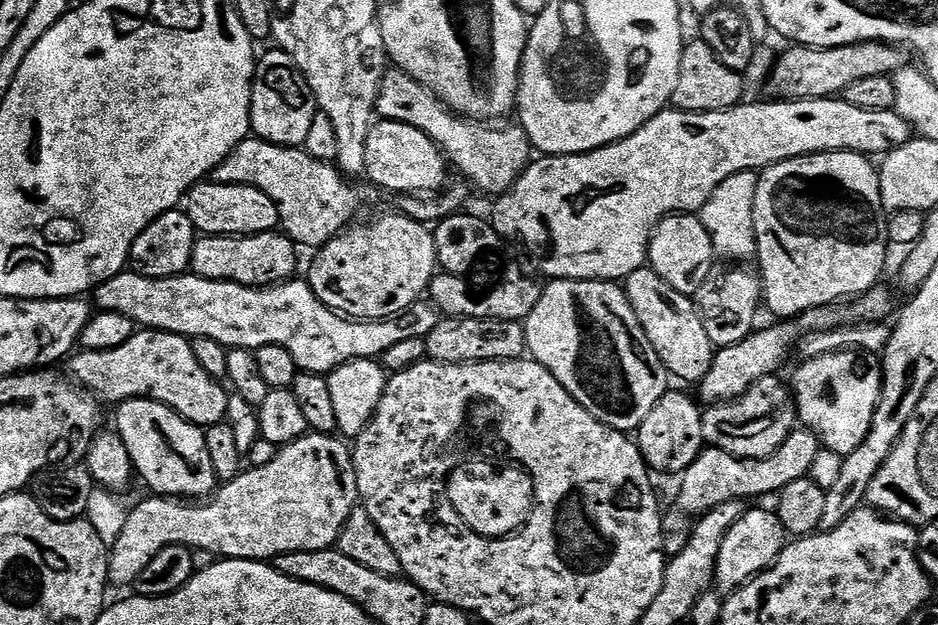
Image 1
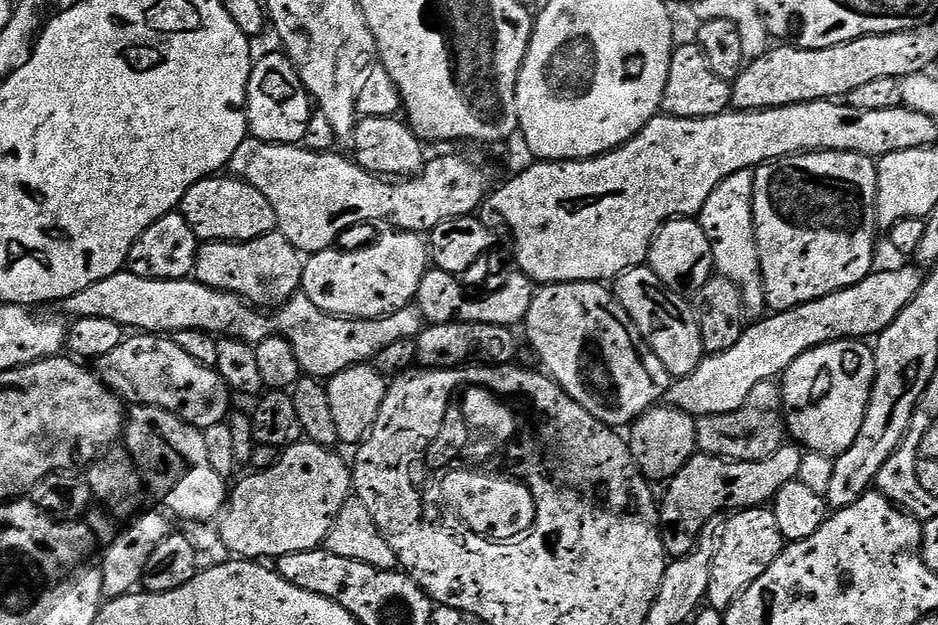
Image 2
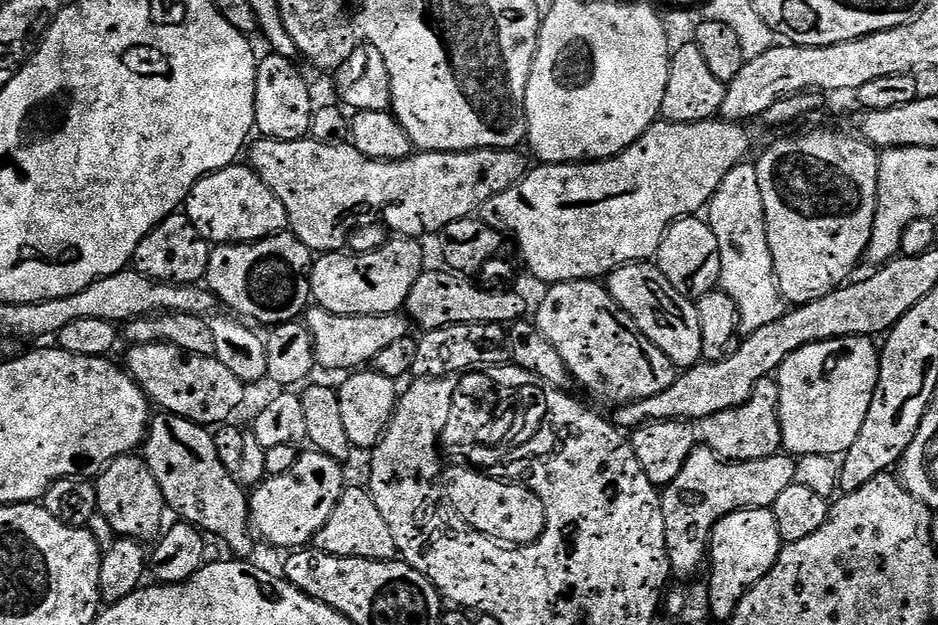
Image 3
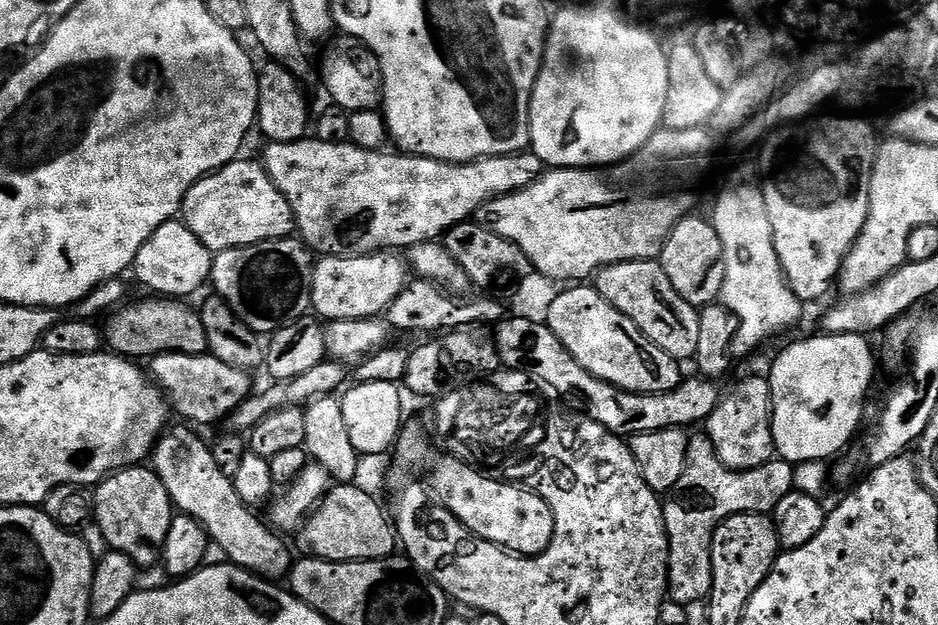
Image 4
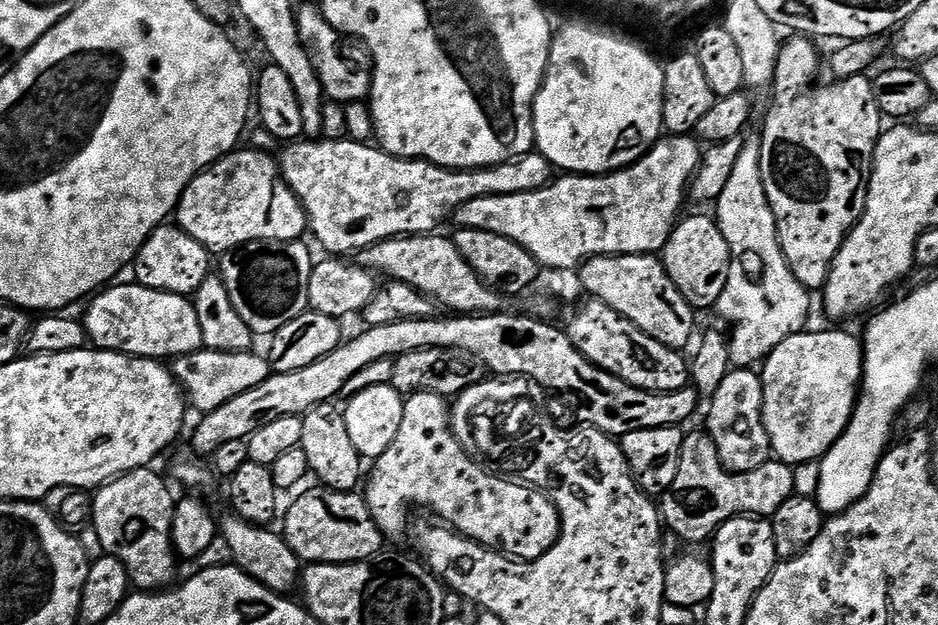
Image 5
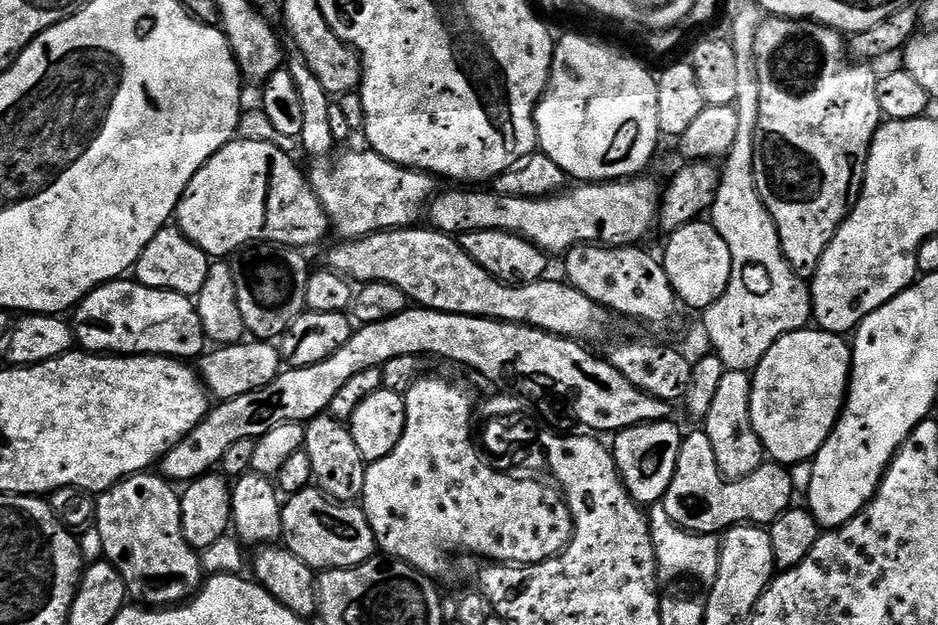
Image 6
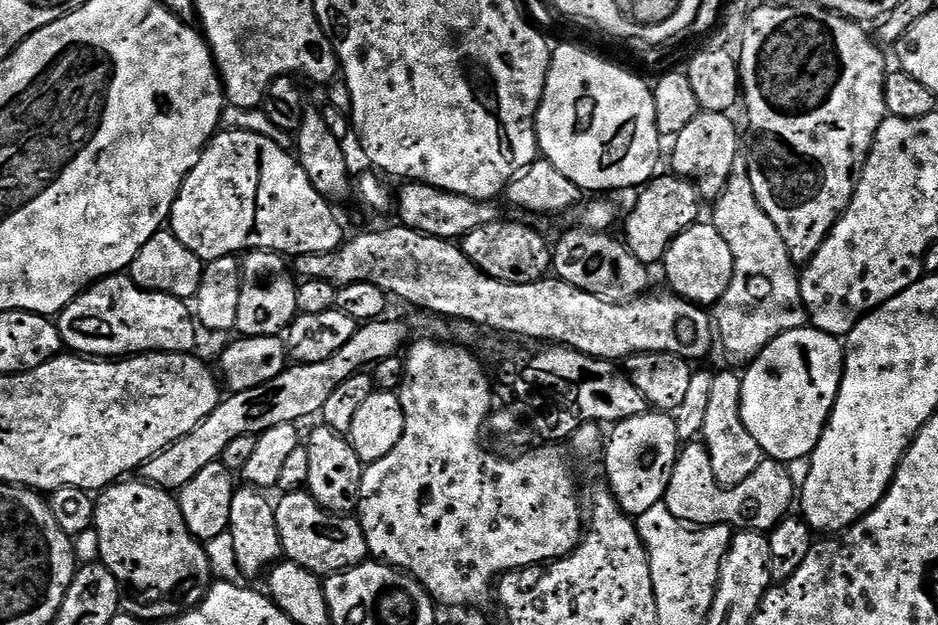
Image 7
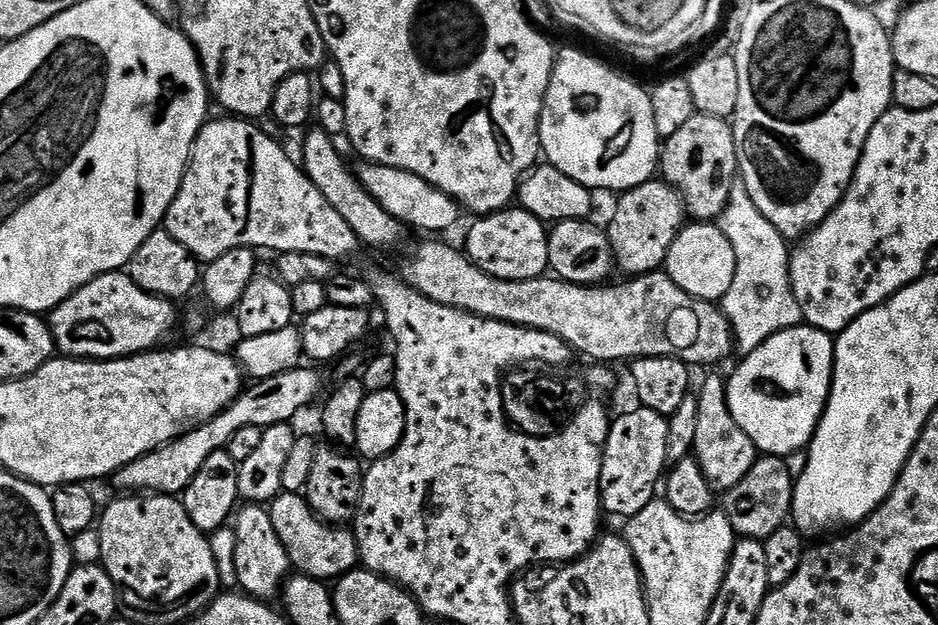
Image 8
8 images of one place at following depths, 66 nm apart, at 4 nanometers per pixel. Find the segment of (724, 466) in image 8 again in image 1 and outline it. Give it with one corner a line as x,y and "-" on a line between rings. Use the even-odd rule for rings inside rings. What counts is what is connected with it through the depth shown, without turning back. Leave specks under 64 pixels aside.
779,375
767,376
754,382
737,400
705,407
702,418
705,445
721,448
743,460
764,460
773,456
798,424
796,401
789,385
780,379

